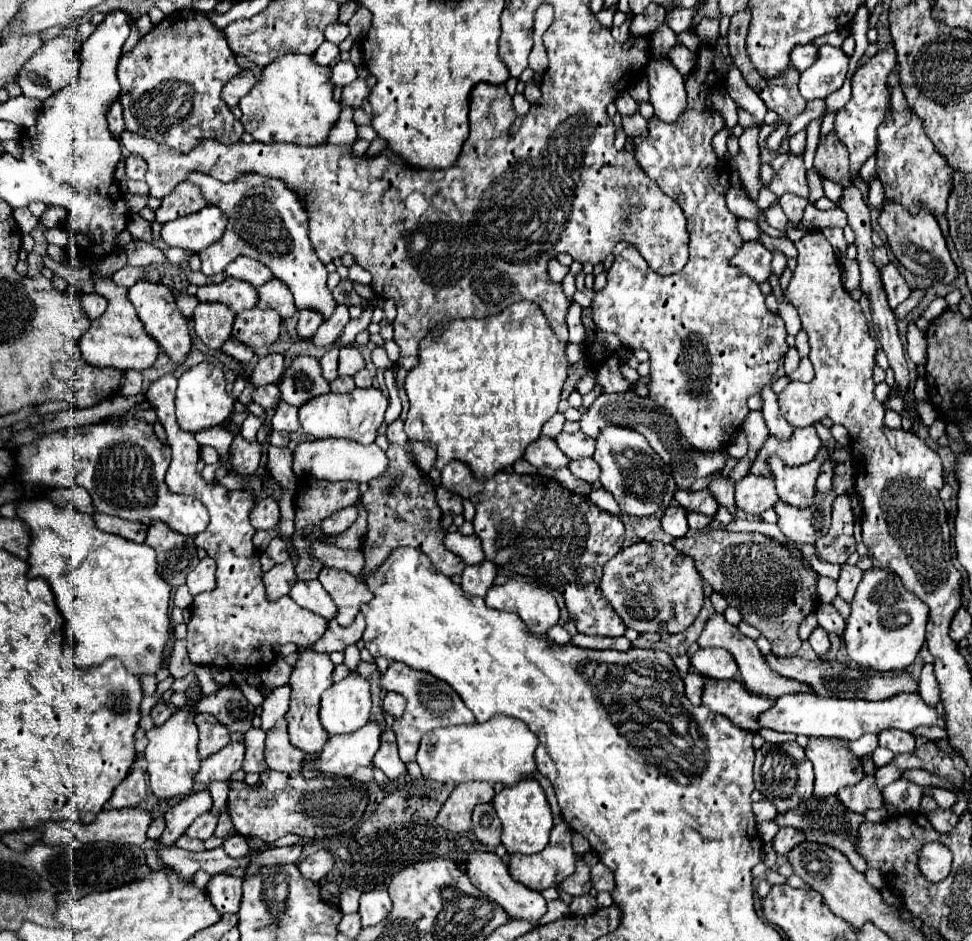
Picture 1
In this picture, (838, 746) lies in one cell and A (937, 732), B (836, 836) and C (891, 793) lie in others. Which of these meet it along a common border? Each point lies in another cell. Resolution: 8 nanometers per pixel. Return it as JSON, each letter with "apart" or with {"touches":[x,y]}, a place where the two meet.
{"A":"apart","B":{"touches":[825,796]},"C":"apart"}

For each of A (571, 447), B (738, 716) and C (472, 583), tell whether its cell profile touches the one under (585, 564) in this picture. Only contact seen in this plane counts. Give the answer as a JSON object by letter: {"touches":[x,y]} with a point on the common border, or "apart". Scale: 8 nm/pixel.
{"A":"apart","B":"apart","C":{"touches":[493,563]}}

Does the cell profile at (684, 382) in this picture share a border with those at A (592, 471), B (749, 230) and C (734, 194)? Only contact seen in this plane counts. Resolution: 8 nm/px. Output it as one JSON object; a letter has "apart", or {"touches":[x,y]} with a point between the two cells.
{"A":"apart","B":{"touches":[738,230]},"C":{"touches":[726,203]}}

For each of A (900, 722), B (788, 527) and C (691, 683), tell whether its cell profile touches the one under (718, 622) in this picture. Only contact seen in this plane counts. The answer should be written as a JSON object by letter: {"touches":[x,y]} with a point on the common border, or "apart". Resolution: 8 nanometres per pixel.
{"A":{"touches":[791,692]},"B":"apart","C":"apart"}

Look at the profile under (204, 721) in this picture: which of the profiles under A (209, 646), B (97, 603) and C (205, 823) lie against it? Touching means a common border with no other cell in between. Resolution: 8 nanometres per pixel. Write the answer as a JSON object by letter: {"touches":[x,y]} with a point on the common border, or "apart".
{"A":"apart","B":"apart","C":"apart"}

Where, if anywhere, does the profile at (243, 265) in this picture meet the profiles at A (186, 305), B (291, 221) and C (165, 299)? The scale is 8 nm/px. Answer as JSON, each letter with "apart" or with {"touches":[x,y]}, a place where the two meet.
{"A":"apart","B":{"touches":[250,258]},"C":"apart"}

